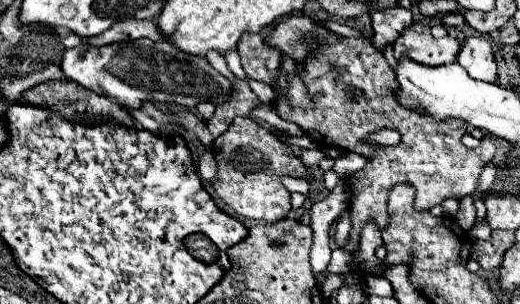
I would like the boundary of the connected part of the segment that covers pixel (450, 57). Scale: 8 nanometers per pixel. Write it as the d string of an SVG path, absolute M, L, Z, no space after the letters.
M412 23L396 41L394 41L394 55L400 57L408 53L418 63L424 65L444 65L454 63L458 59L462 41L454 37L442 37L434 39L428 25Z

